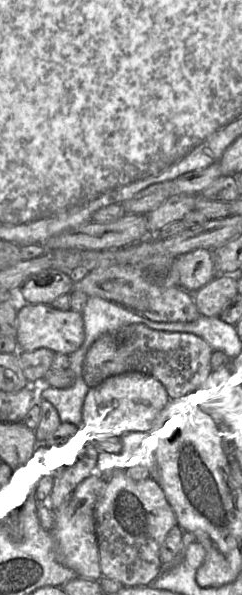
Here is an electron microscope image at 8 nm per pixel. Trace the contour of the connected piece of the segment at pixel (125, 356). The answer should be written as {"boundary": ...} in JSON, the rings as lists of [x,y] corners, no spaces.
{"boundary":[[[132,324],[107,332],[94,342],[83,363],[83,377],[90,388],[95,388],[110,377],[137,372],[160,381],[172,401],[202,397],[217,379],[211,363],[214,352],[198,336],[164,333]]]}

